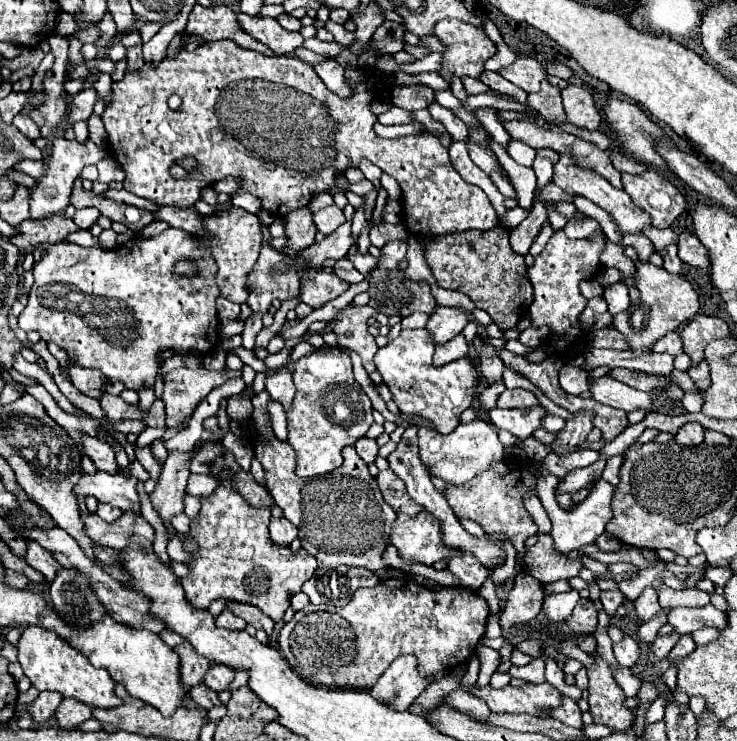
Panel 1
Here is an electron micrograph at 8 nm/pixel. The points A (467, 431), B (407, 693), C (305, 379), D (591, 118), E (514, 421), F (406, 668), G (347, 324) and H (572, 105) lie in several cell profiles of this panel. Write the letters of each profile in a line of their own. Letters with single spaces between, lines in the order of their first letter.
A
B F
C
D H
E
G

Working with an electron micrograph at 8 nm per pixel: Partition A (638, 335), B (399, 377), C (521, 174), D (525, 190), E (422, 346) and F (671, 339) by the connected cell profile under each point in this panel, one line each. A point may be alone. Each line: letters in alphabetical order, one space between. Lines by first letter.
A
B E
C D
F

